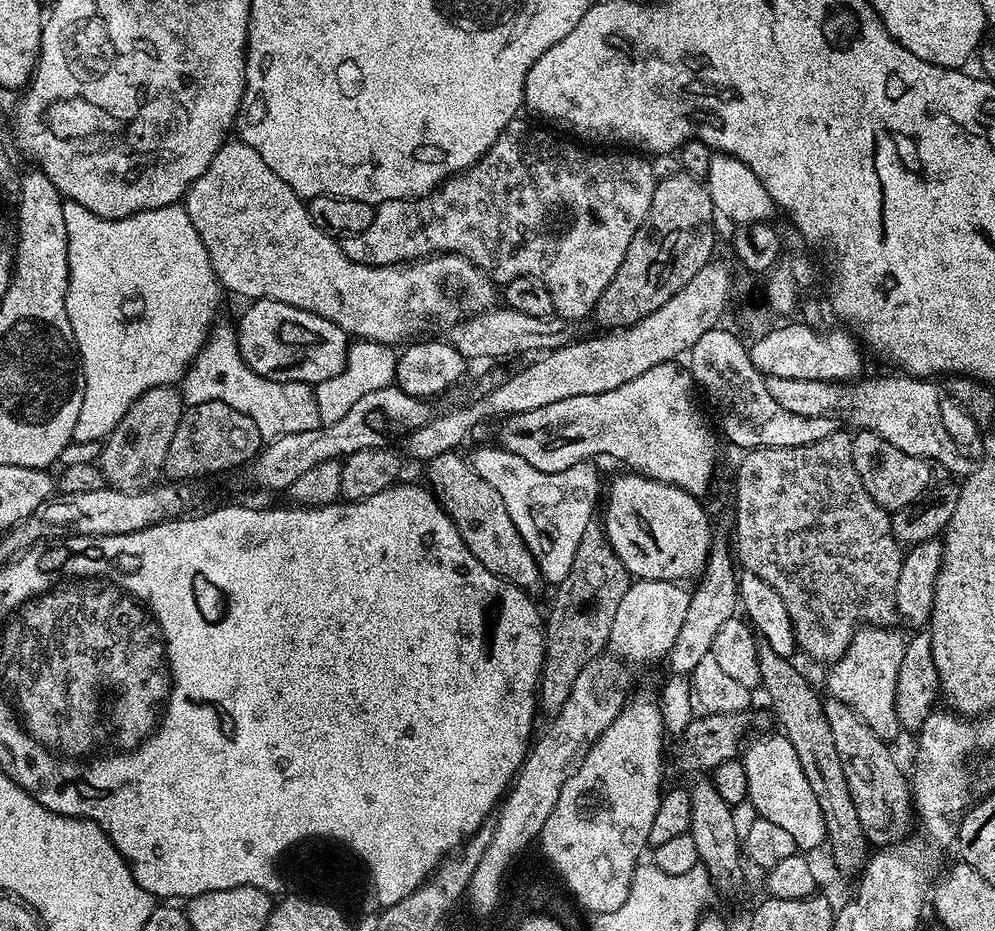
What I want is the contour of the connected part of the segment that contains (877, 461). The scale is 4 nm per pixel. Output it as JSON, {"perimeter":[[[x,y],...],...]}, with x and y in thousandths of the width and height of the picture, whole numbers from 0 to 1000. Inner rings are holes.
{"perimeter":[[[864,462],[856,468],[856,491],[858,505],[862,505],[866,522],[870,522],[870,531],[874,531],[874,535],[878,535],[878,539],[882,539],[882,544],[886,544],[894,552],[922,540],[938,523],[937,515],[940,513],[942,504],[936,494],[911,488],[911,483],[894,479],[890,470],[877,464]]]}

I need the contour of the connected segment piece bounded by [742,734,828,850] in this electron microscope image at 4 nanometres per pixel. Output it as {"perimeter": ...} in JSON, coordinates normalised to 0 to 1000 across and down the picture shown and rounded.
{"perimeter":[[[788,788],[781,789],[764,791],[753,803],[751,800],[747,805],[746,815],[752,841],[751,863],[759,866],[763,880],[778,883],[778,887],[790,892],[790,896],[798,900],[801,912],[820,911],[829,905],[832,896],[826,866],[822,866],[822,857],[807,834],[798,801]]]}

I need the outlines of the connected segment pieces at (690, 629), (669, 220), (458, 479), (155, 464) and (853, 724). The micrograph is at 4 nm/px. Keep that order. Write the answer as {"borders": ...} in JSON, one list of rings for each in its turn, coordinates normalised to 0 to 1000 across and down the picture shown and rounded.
{"borders":[[[[724,578],[717,579],[716,589],[712,592],[712,603],[701,632],[694,633],[693,655],[689,655],[689,664],[685,668],[685,677],[681,677],[681,690],[677,690],[671,701],[670,712],[675,712],[674,721],[679,724],[694,724],[697,715],[706,707],[714,704],[718,694],[718,681],[736,662],[741,661],[744,643],[744,625],[742,622],[742,606],[738,600],[737,590]]],[[[682,185],[662,192],[649,234],[638,248],[625,285],[596,331],[595,342],[607,351],[604,353],[631,352],[651,340],[689,307],[706,286],[715,282],[720,260],[718,234],[717,217],[703,190]]],[[[461,484],[449,485],[429,495],[429,519],[433,527],[446,545],[447,552],[456,561],[472,595],[476,595],[488,612],[518,627],[523,634],[541,631],[545,627],[543,609],[525,574],[521,574],[521,565],[517,565],[513,552],[509,552],[509,539],[505,539],[501,526],[496,526],[496,522],[492,522],[492,518],[480,510],[473,497],[462,489]]],[[[173,415],[147,419],[133,433],[123,453],[115,458],[103,477],[105,482],[101,485],[98,502],[108,523],[123,528],[141,528],[162,515],[167,483],[171,483],[171,470],[175,470],[175,462],[179,462],[186,437],[184,424]]],[[[832,750],[827,753],[830,773],[838,788],[846,827],[853,842],[854,857],[858,857],[858,870],[862,870],[862,883],[866,883],[868,898],[873,908],[892,909],[897,905],[896,894],[909,898],[913,894],[913,876],[918,875],[917,849],[914,835],[901,822],[893,800],[846,754]]]]}

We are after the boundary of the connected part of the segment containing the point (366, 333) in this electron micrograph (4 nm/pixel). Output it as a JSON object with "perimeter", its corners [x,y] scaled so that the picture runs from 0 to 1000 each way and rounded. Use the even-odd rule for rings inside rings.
{"perimeter":[[[233,148],[222,157],[219,165],[215,165],[211,178],[207,178],[207,187],[203,187],[203,191],[199,191],[190,200],[189,207],[187,207],[183,216],[183,222],[188,228],[191,238],[195,238],[195,247],[199,247],[199,256],[203,256],[203,260],[207,264],[209,276],[211,277],[211,286],[215,290],[217,300],[221,303],[222,310],[229,313],[230,309],[235,317],[246,318],[246,323],[249,324],[278,322],[279,324],[293,327],[297,331],[315,335],[332,346],[336,346],[354,363],[402,372],[407,367],[413,366],[419,360],[417,357],[425,350],[426,343],[443,344],[447,350],[453,350],[462,347],[464,344],[469,344],[471,339],[478,339],[482,335],[490,334],[501,322],[499,306],[478,284],[473,284],[469,275],[465,273],[439,273],[401,286],[396,284],[361,284],[356,281],[346,272],[343,259],[339,255],[320,247],[320,243],[316,243],[316,238],[312,238],[309,218],[304,214],[302,207],[296,206],[279,187],[275,187],[275,183],[271,183],[271,178],[263,170],[263,165],[259,165],[259,161],[255,161],[255,157],[249,155],[244,149],[236,150],[236,148]]]}

